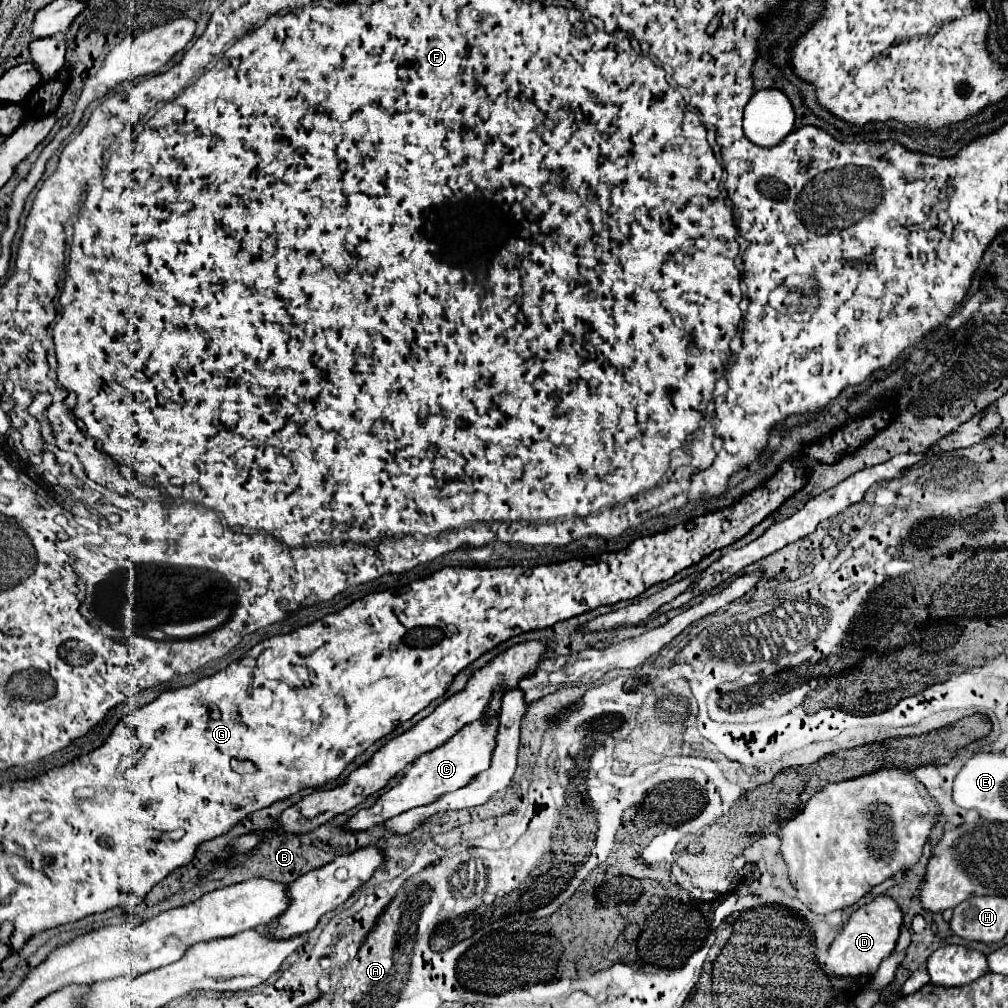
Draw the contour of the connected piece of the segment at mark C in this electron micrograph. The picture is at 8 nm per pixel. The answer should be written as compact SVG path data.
M499 713L493 715L493 717L481 717L475 723L469 723L467 727L463 727L463 731L453 735L447 743L443 743L441 747L421 755L407 769L407 773L403 775L399 785L385 791L375 801L375 805L371 805L369 809L361 809L359 813L355 813L355 817L349 819L347 827L353 829L353 831L369 829L377 823L383 823L383 821L387 821L395 815L401 815L401 813L409 811L413 807L433 803L435 799L439 799L441 795L445 795L449 791L457 791L457 789L465 787L475 775L479 775L481 771L485 771L491 765L491 755L493 755L497 731L499 731Z

